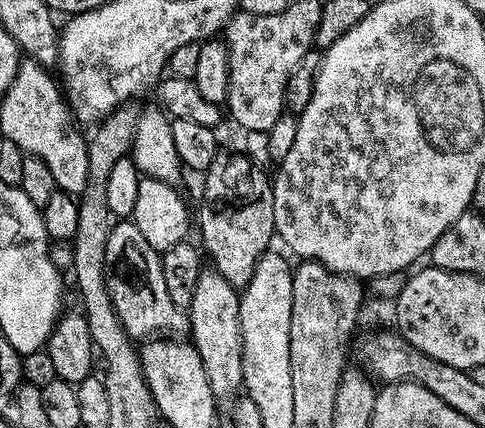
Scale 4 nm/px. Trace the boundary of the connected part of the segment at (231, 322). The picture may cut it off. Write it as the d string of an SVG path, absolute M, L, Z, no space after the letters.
M214 270L201 271L194 298L186 309L190 342L206 366L206 378L217 401L232 402L241 395L244 386L242 374L242 330L240 329L240 292Z

